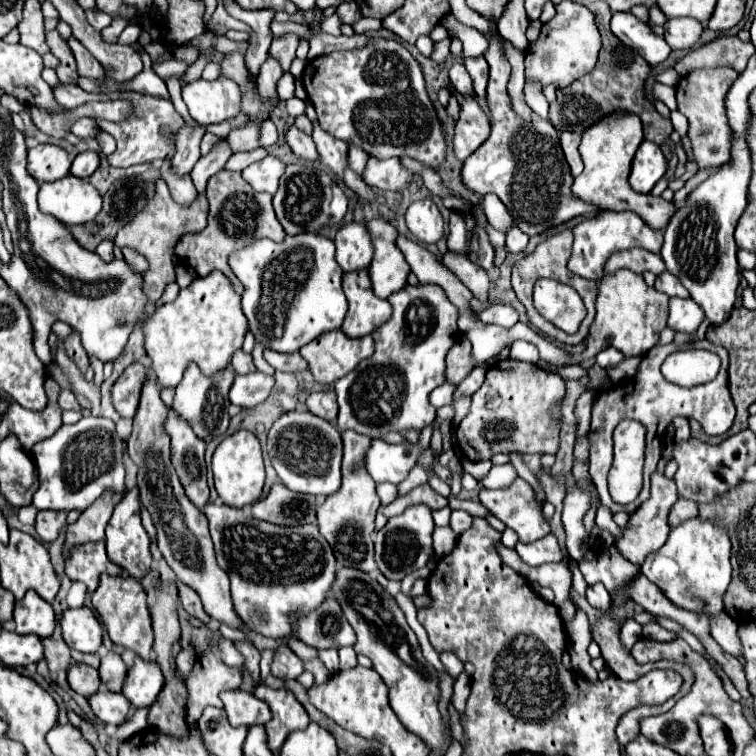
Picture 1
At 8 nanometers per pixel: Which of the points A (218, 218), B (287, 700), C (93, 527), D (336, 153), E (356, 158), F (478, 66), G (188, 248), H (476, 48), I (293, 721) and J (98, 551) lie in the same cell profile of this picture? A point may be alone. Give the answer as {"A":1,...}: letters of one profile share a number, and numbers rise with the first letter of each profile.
{"A":1,"B":2,"C":3,"D":4,"E":5,"F":6,"G":1,"H":7,"I":2,"J":8}

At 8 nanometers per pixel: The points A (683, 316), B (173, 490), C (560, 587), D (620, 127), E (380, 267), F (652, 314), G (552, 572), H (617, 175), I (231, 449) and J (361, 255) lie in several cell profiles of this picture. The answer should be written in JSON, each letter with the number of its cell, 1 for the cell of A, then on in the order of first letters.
{"A":1,"B":2,"C":3,"D":4,"E":5,"F":6,"G":3,"H":4,"I":7,"J":8}

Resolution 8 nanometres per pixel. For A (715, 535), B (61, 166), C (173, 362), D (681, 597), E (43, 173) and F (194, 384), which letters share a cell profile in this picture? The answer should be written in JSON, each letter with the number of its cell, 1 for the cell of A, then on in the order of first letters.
{"A":1,"B":2,"C":3,"D":1,"E":2,"F":4}

